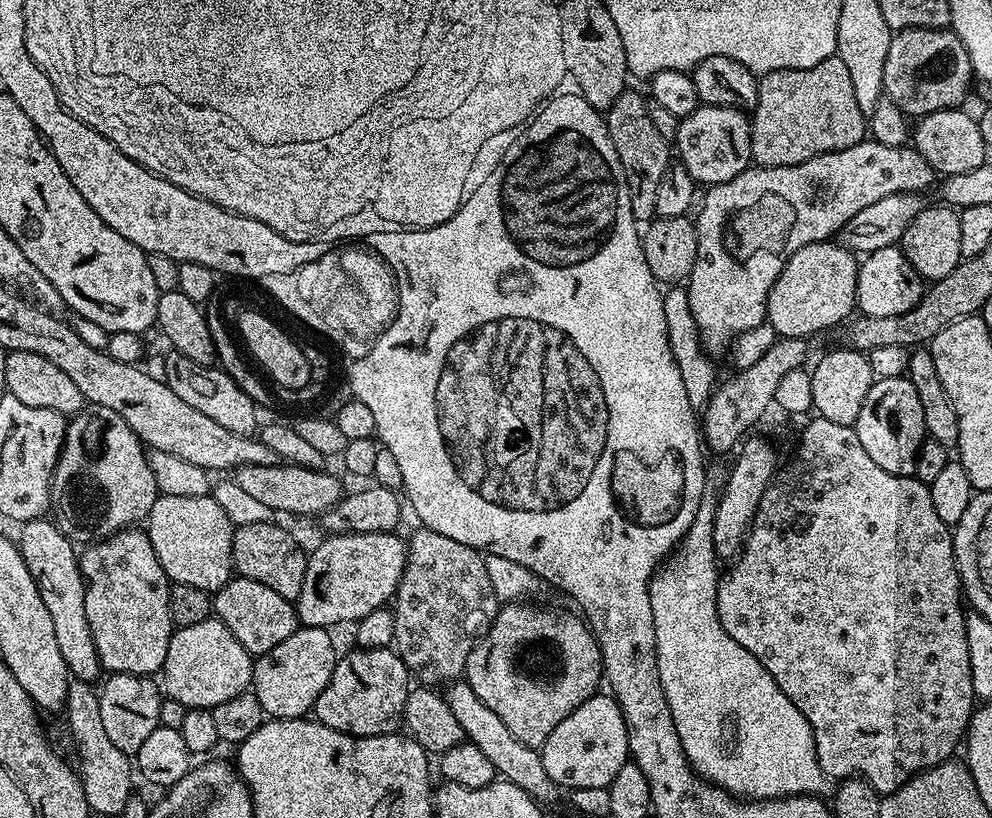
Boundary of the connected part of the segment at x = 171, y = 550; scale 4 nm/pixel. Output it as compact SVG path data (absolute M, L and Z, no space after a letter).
M186 494L157 495L154 506L146 521L146 531L150 538L150 546L154 546L154 554L158 554L158 562L162 562L162 570L166 570L172 584L198 586L198 590L215 592L226 582L233 579L232 567L232 534L234 525L226 516L226 511L218 506L211 494L207 496L187 496Z

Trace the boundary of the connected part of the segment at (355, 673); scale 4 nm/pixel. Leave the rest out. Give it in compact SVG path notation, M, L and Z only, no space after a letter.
M353 647L337 659L334 674L318 698L315 719L351 736L390 736L401 727L410 673L399 653L391 647L364 649Z

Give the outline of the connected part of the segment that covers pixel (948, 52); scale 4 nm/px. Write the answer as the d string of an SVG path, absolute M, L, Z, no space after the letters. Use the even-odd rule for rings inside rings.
M901 28L893 35L890 50L886 53L884 95L890 97L909 117L919 118L938 110L961 107L971 84L974 84L974 77L970 54L966 54L966 46L962 46L955 32L943 28Z

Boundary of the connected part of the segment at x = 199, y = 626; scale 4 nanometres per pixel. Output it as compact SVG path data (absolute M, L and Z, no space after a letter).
M209 618L197 622L195 626L176 628L173 631L162 669L162 688L167 699L182 702L184 708L212 709L234 698L234 694L249 691L253 663L252 653L244 649L242 642L238 642L230 630L226 630L224 623Z

